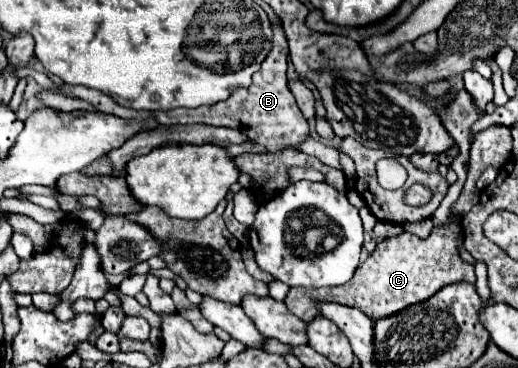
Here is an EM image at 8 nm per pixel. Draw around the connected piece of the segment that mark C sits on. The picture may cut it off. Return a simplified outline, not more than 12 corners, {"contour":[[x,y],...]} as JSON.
{"contour":[[459,225],[383,239],[341,287],[289,291],[305,323],[317,303],[397,315],[471,281]]}

